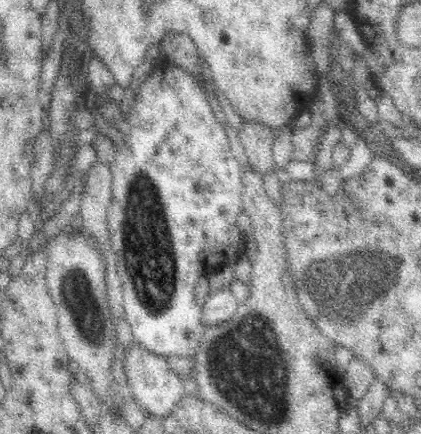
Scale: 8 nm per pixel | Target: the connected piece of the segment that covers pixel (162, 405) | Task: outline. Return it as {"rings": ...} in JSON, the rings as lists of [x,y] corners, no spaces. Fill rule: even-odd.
{"rings":[[[133,340],[129,347],[125,348],[123,360],[122,368],[126,375],[128,389],[135,401],[149,415],[163,418],[172,415],[174,407],[185,395],[183,384],[172,368],[173,361],[147,350],[136,340]]]}

